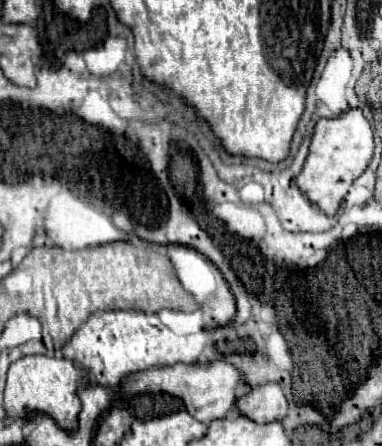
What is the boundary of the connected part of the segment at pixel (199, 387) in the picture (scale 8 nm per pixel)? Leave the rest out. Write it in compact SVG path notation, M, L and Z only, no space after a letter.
M215 360L211 364L175 364L171 368L151 368L147 372L133 374L123 386L121 392L125 396L137 394L137 392L167 392L177 398L181 398L187 406L187 412L201 420L211 422L217 418L225 418L229 410L235 408L237 402L237 390L249 390L249 384L241 370L237 370L227 360Z

